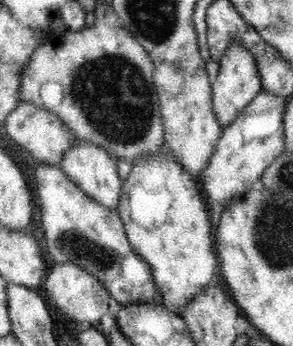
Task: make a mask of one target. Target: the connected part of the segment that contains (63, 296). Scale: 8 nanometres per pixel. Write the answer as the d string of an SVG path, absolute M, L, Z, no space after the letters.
M71 262L54 265L52 272L45 276L40 290L57 325L68 323L72 327L98 327L100 319L110 308L108 300L110 300L111 294L105 290L104 285L87 270Z

